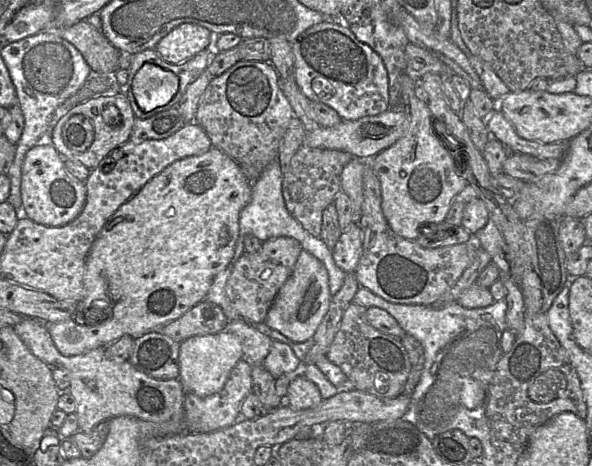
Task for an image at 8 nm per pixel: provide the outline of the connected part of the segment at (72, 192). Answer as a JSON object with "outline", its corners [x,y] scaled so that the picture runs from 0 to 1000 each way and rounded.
{"outline":[[[90,311],[57,313],[46,324],[37,352],[35,425],[46,468],[76,485],[105,485],[123,474],[139,453],[145,433],[144,391],[118,376],[110,361],[110,341]]]}

